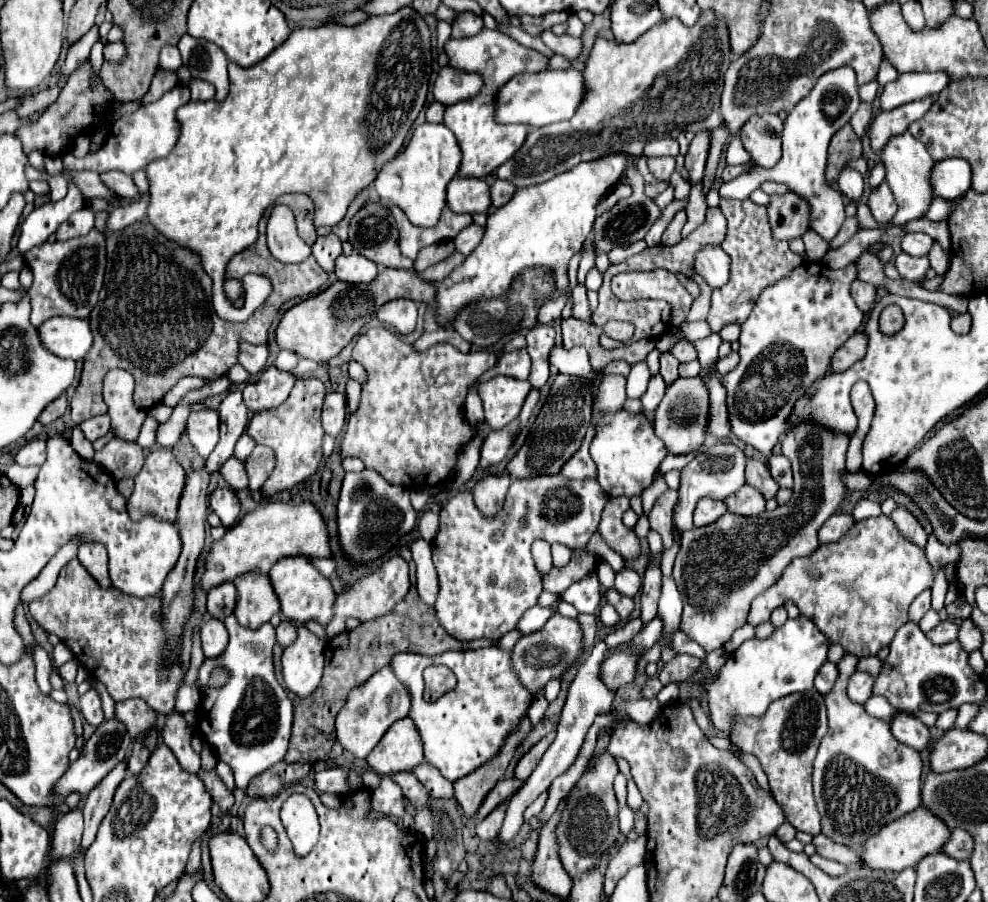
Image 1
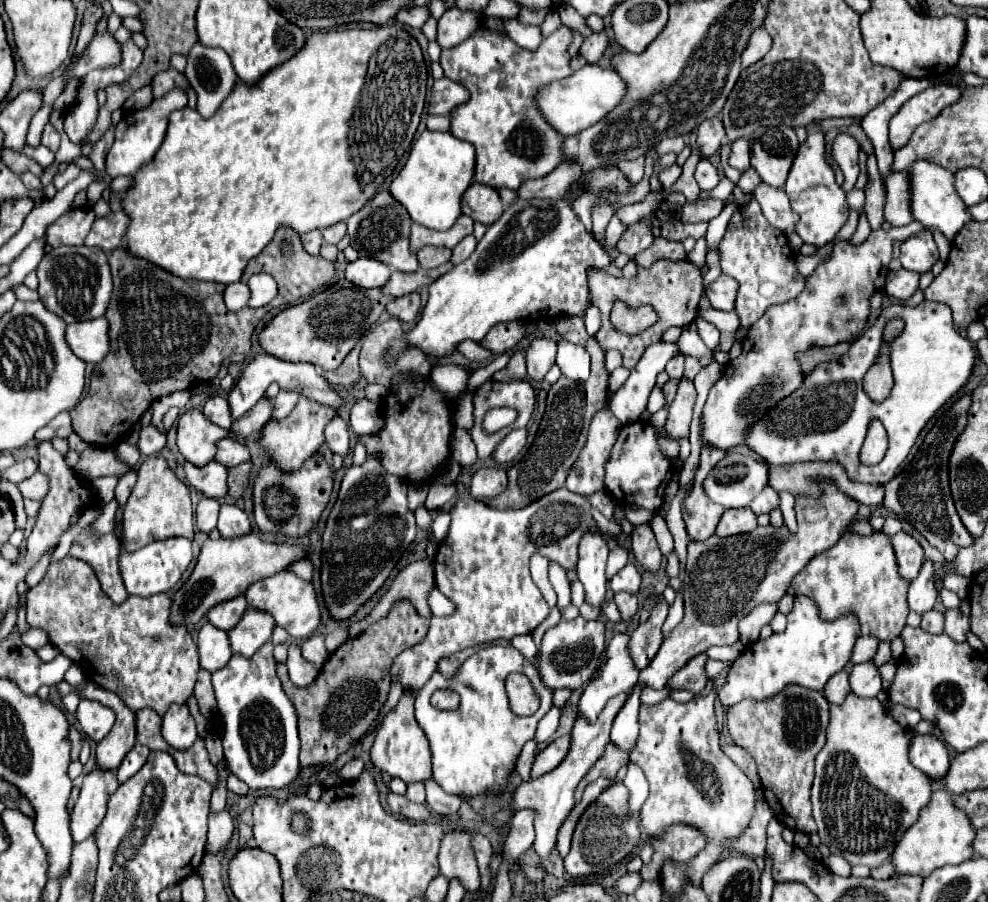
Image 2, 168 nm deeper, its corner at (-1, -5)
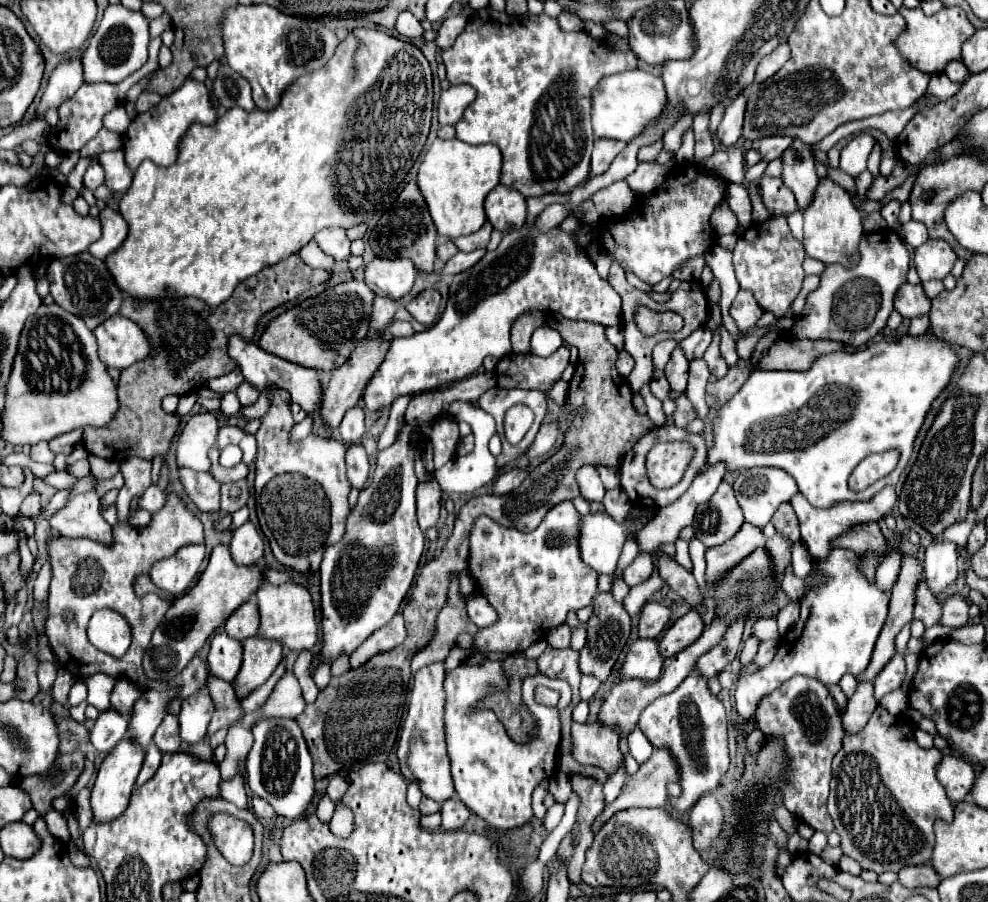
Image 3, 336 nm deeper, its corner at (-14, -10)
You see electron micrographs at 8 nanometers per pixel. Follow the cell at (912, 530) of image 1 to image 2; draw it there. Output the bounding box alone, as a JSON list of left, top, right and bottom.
[891,532,925,580]

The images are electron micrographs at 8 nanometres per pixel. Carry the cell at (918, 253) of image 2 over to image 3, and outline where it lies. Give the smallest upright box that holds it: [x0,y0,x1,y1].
[914,239,958,281]

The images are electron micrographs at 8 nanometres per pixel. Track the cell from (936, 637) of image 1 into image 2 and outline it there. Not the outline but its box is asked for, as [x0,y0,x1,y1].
[919,610,943,634]

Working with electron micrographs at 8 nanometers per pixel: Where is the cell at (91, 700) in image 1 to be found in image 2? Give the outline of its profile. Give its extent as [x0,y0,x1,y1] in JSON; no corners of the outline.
[75,700,115,742]

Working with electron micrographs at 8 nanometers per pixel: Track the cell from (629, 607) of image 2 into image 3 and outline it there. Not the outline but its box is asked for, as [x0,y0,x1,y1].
[640,603,670,637]

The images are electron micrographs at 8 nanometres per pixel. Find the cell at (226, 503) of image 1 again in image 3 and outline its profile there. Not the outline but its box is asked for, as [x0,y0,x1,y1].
[230,521,264,565]

